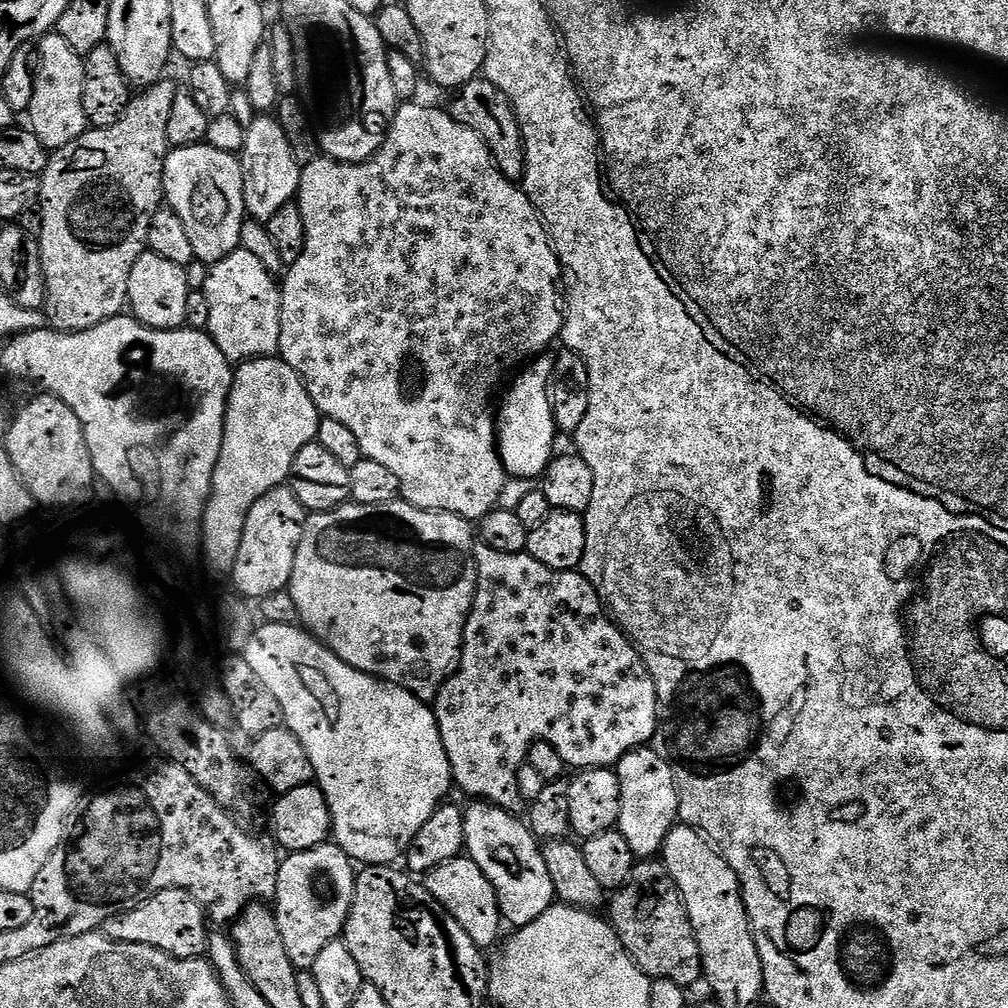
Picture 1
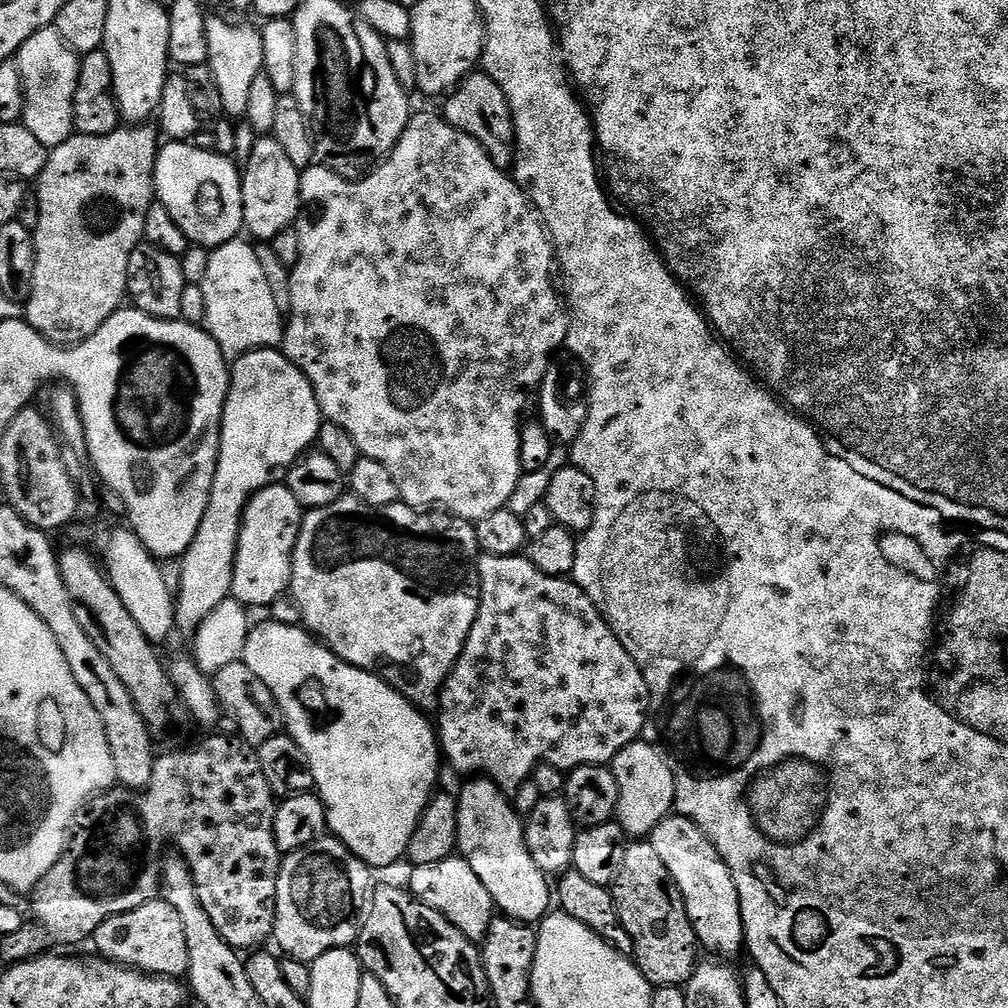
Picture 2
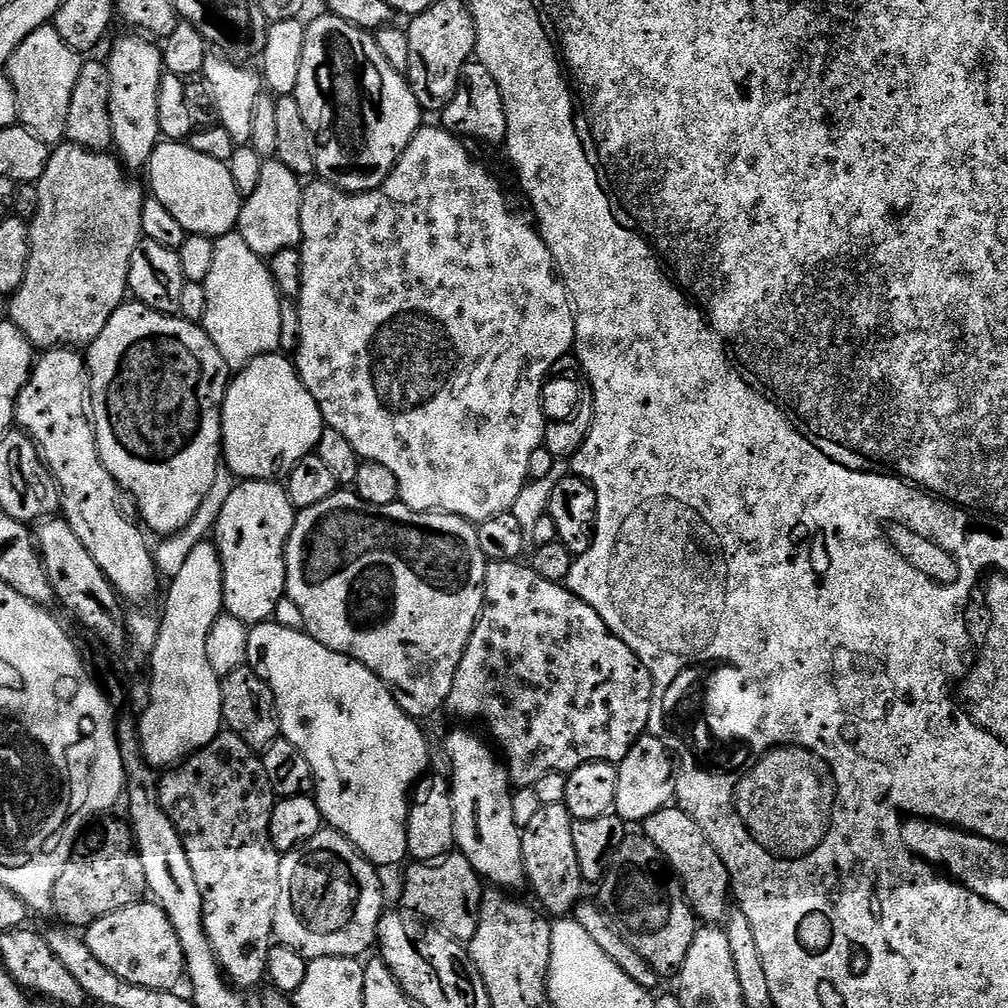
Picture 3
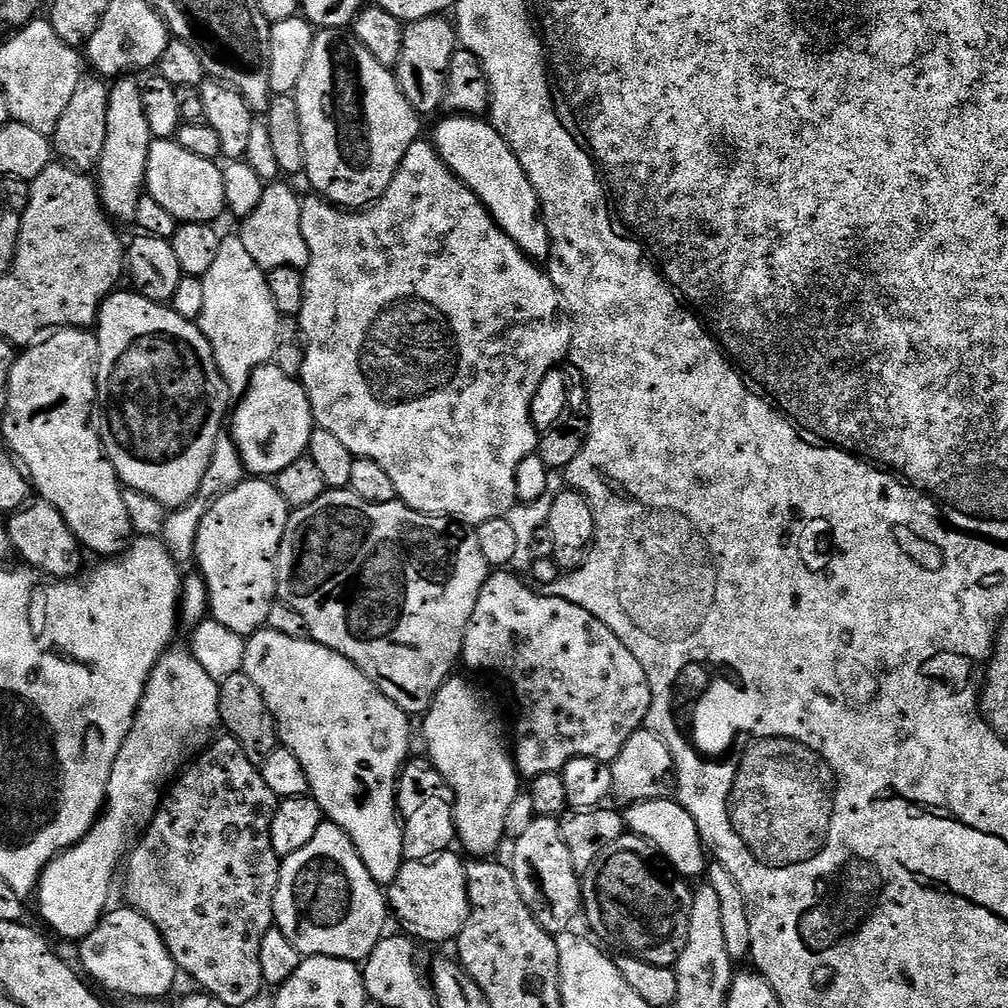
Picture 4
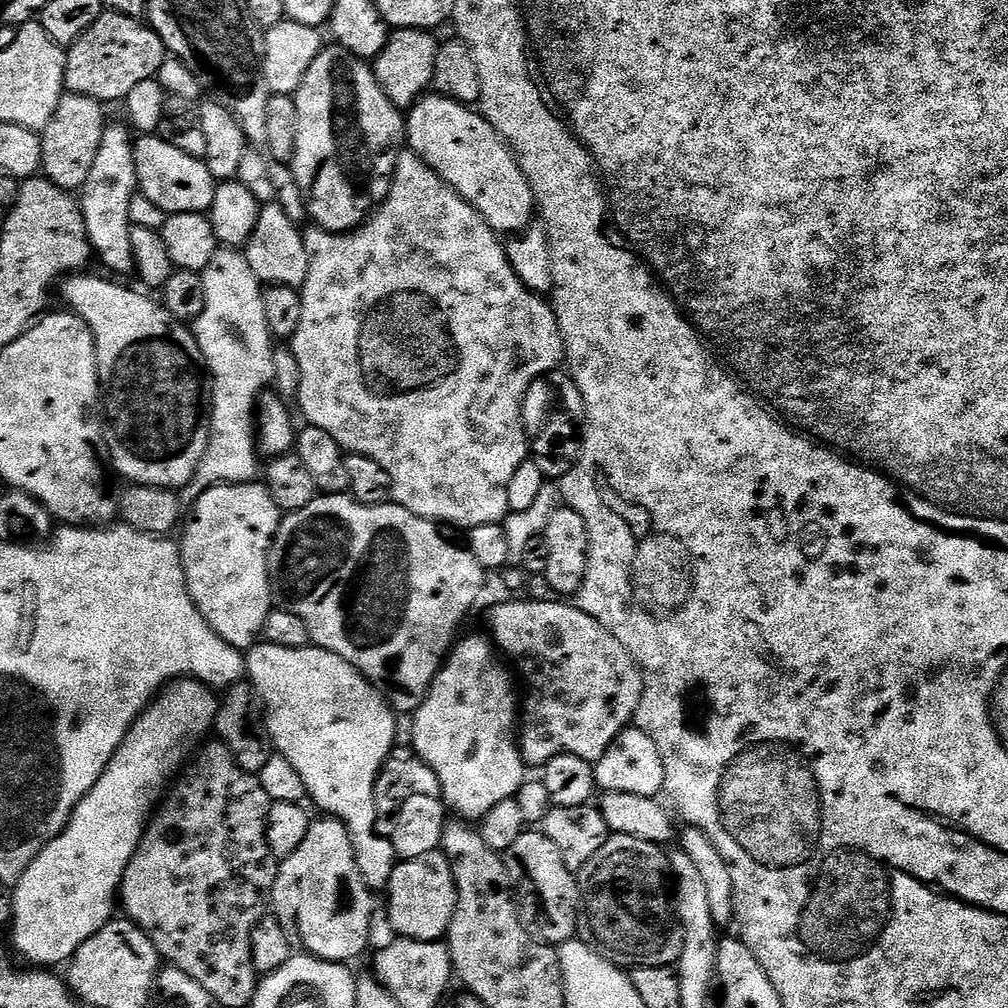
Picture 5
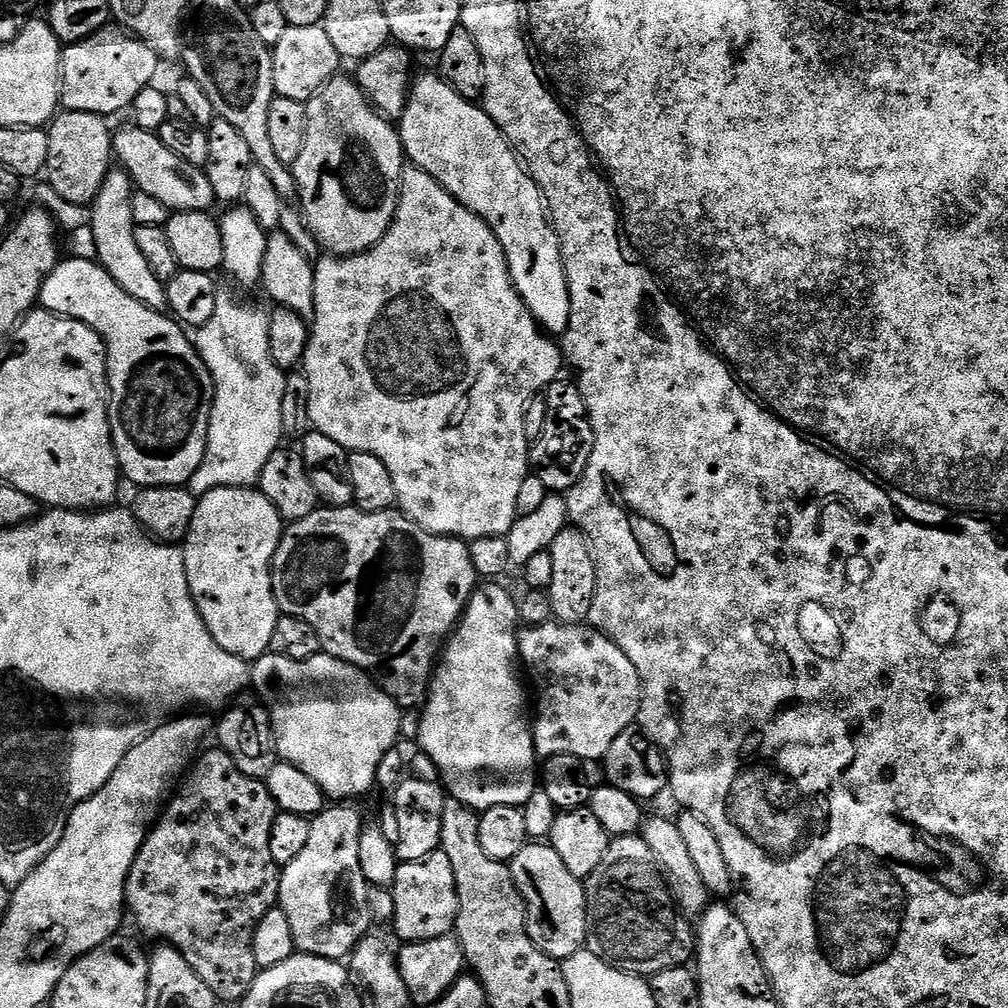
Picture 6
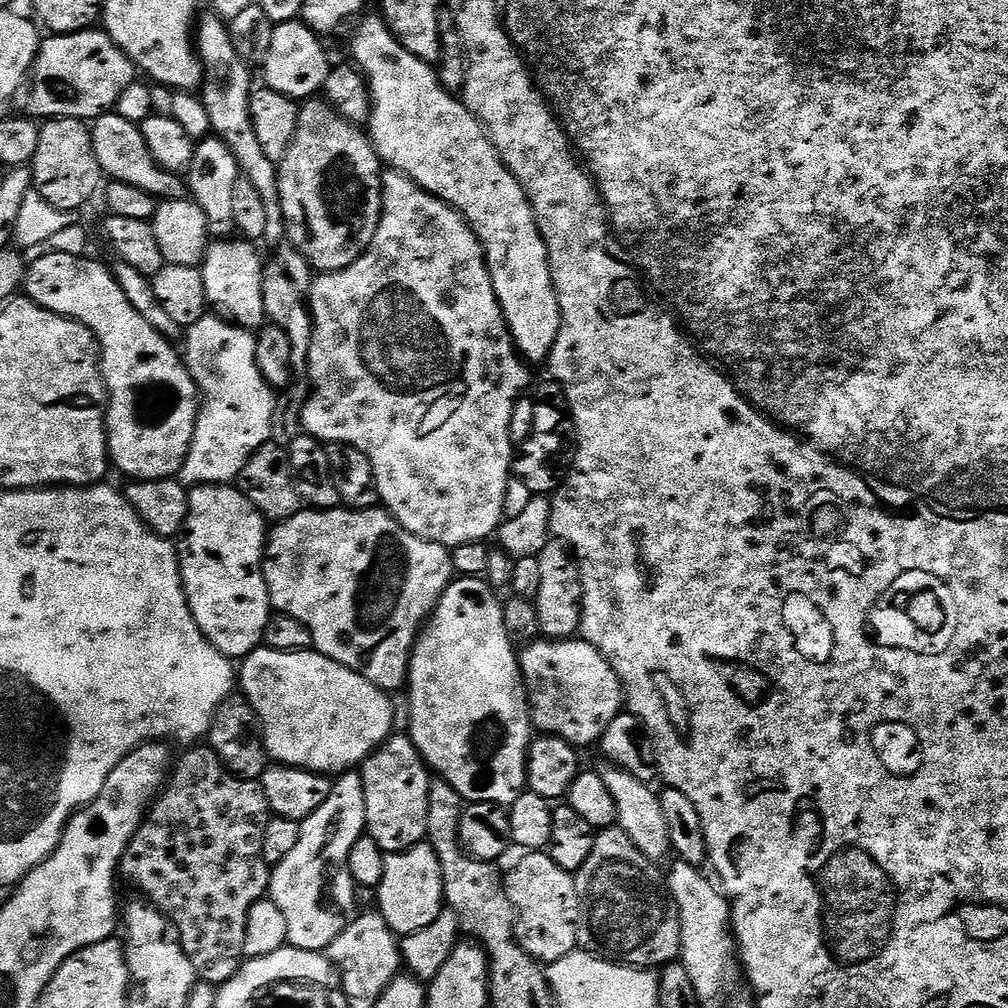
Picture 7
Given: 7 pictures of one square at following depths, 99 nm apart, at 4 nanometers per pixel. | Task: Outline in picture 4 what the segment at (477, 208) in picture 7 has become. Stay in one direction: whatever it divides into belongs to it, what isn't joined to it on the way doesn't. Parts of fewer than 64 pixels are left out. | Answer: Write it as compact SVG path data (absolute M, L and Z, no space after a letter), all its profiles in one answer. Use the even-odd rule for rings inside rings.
M459 114L449 117L430 135L431 143L436 145L436 152L442 162L446 162L448 169L482 201L496 225L527 256L537 262L547 261L548 248L552 243L544 218L540 215L540 199L508 143L496 133L487 119Z

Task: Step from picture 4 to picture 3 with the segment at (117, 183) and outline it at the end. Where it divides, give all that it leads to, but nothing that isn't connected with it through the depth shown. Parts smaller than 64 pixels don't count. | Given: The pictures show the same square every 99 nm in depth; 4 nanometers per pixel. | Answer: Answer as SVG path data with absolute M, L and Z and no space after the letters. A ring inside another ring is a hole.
M144 34L120 36L112 44L112 53L106 56L110 70L110 126L115 155L125 169L143 169L162 137L158 126L158 88L164 77L164 53L159 43L153 42Z

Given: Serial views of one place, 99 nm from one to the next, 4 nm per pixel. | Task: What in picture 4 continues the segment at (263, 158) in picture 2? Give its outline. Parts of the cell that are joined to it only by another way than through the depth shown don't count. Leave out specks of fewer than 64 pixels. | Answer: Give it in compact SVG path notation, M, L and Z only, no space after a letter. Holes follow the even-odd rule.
M272 182L267 185L262 194L262 202L258 202L258 210L254 214L243 217L244 224L238 229L242 246L250 253L250 258L258 262L262 269L288 266L305 269L308 267L310 250L306 246L306 238L302 238L302 203L301 197L285 182Z

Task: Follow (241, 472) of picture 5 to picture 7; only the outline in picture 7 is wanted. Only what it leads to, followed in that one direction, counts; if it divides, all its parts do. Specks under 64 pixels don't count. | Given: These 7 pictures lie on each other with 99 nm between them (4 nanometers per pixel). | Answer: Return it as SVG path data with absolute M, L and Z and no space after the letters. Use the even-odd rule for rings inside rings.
M215 315L204 316L193 328L187 329L186 339L183 341L183 344L185 343L184 348L182 347L184 362L188 366L188 373L192 375L197 388L200 389L202 397L192 448L178 473L180 483L185 486L231 485L239 477L240 471L246 466L252 454L257 452L263 444L272 440L272 426L277 419L277 393L266 382L266 378L262 378L262 370L258 370L256 336L249 329Z

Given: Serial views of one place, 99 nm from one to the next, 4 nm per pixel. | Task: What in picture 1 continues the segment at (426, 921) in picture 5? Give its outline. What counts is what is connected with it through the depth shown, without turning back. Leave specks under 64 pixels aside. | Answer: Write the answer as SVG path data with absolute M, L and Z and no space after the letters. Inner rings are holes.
M464 854L457 856L456 859L427 873L422 883L430 890L430 894L434 894L434 898L446 909L449 916L454 918L454 922L458 922L458 926L462 926L462 930L470 934L470 938L481 950L489 950L488 948L494 947L496 943L501 943L502 917L496 888L471 858Z

